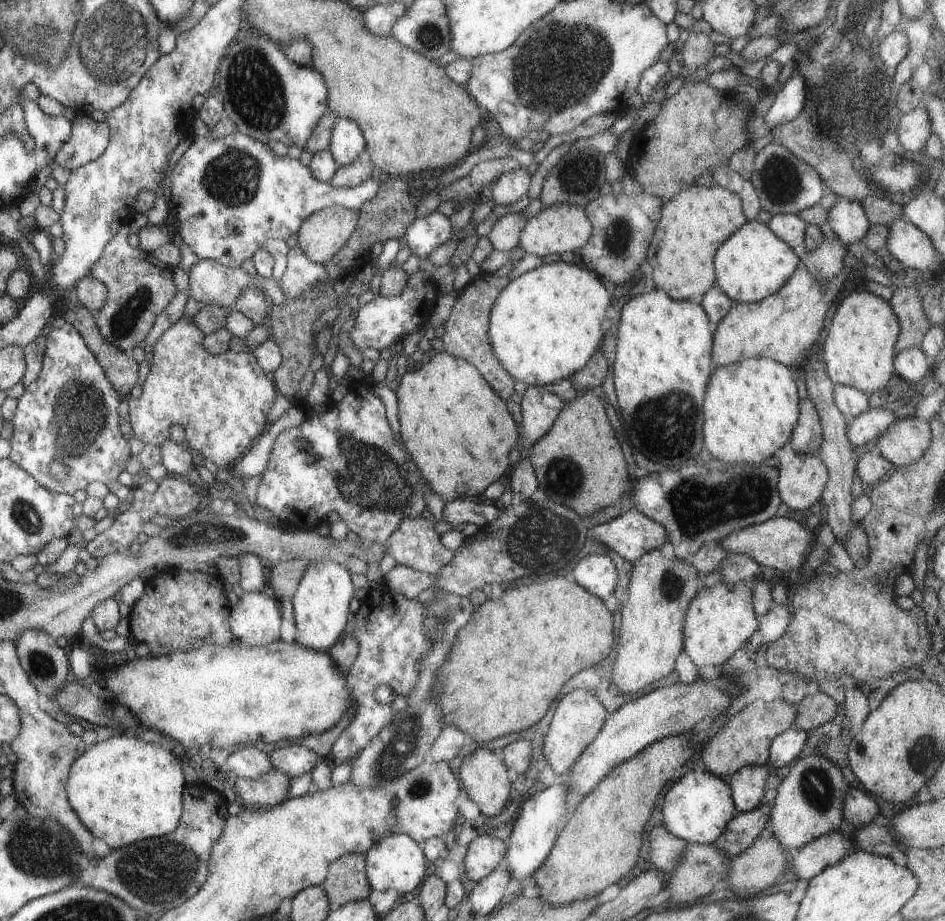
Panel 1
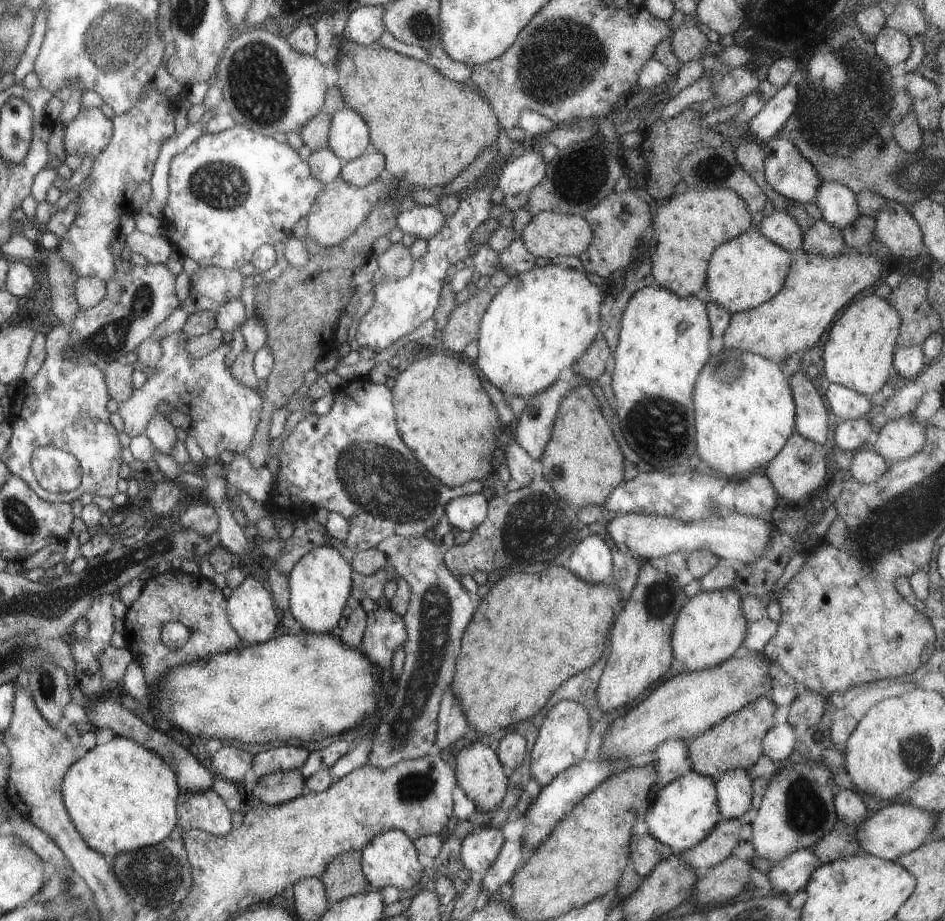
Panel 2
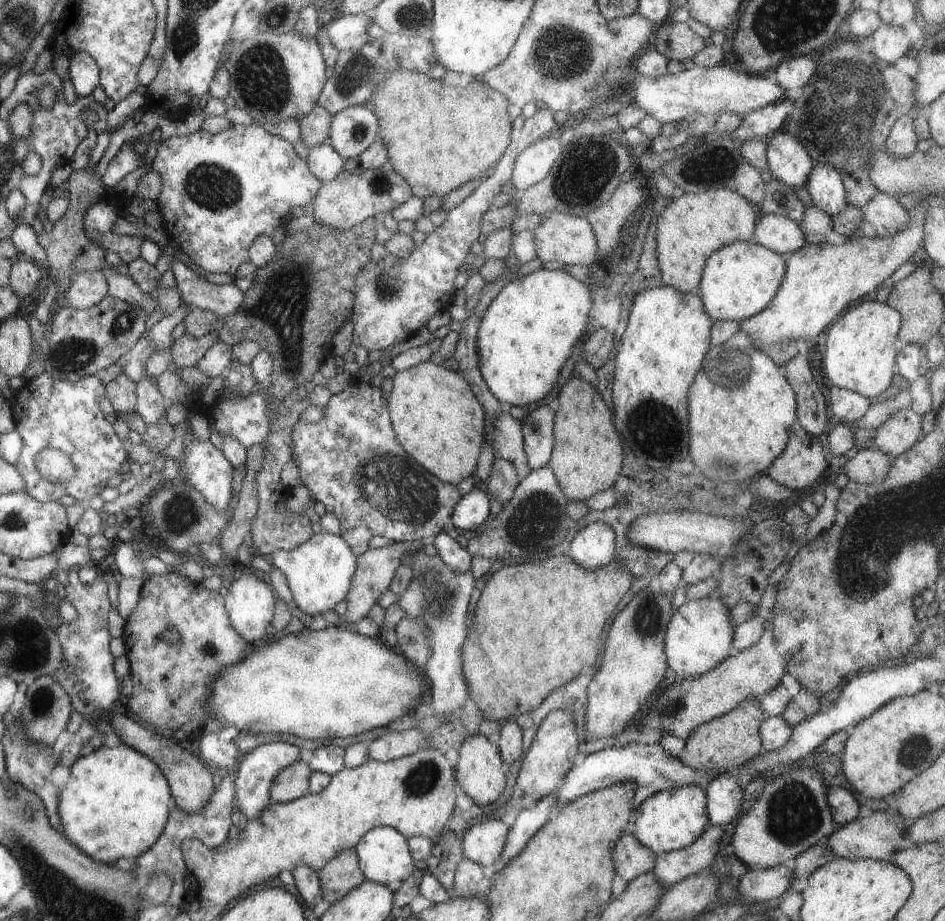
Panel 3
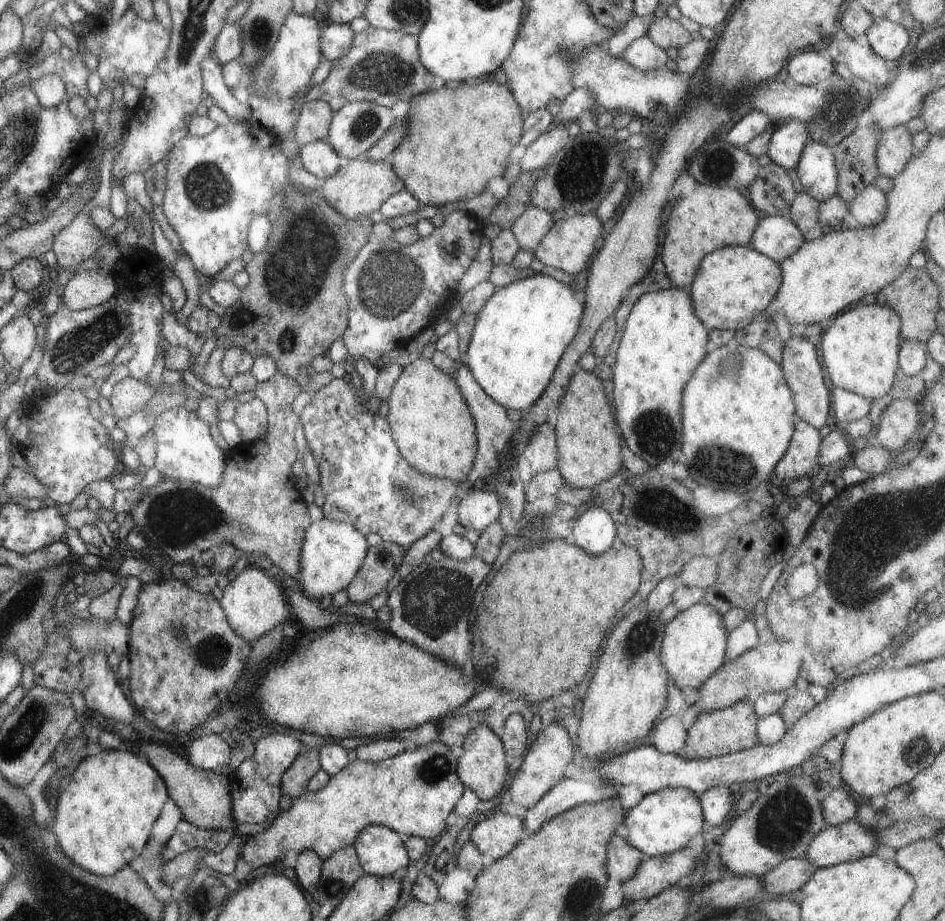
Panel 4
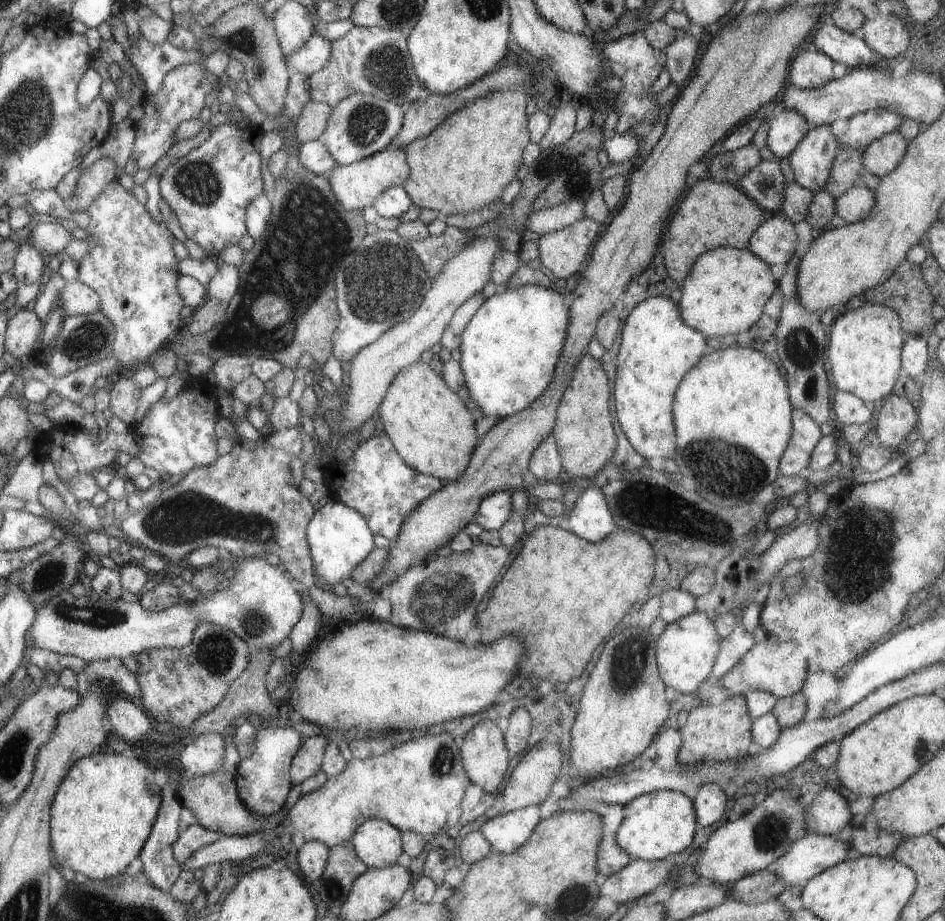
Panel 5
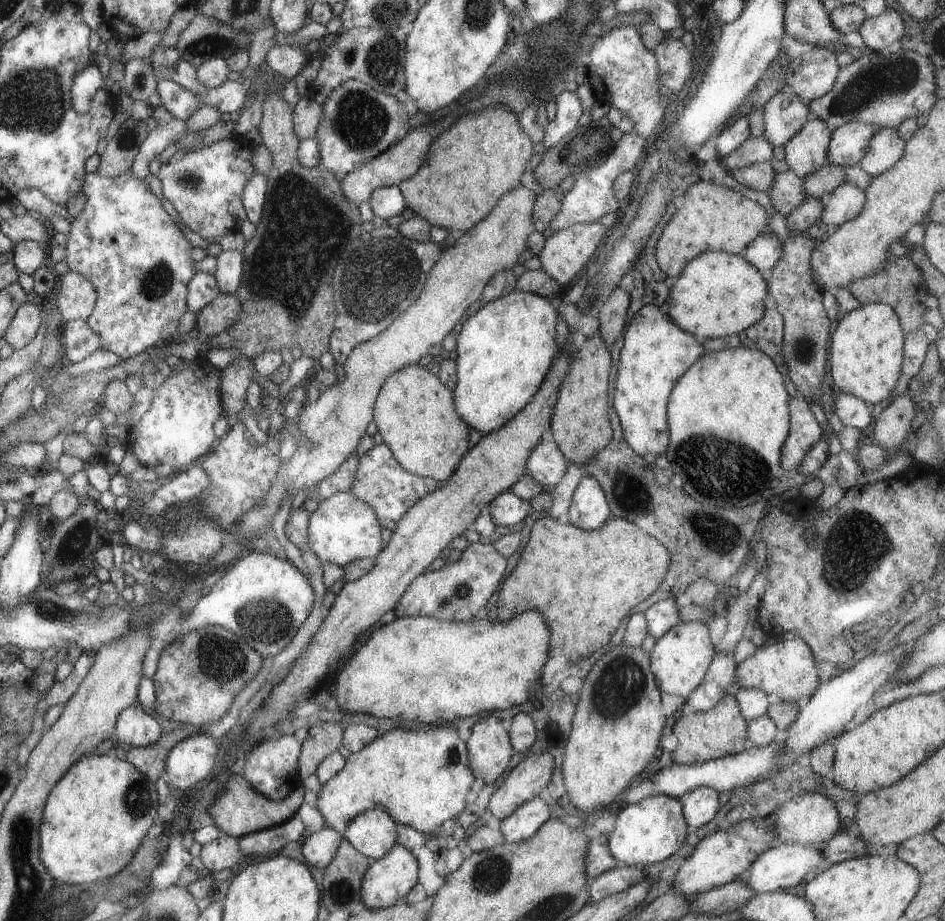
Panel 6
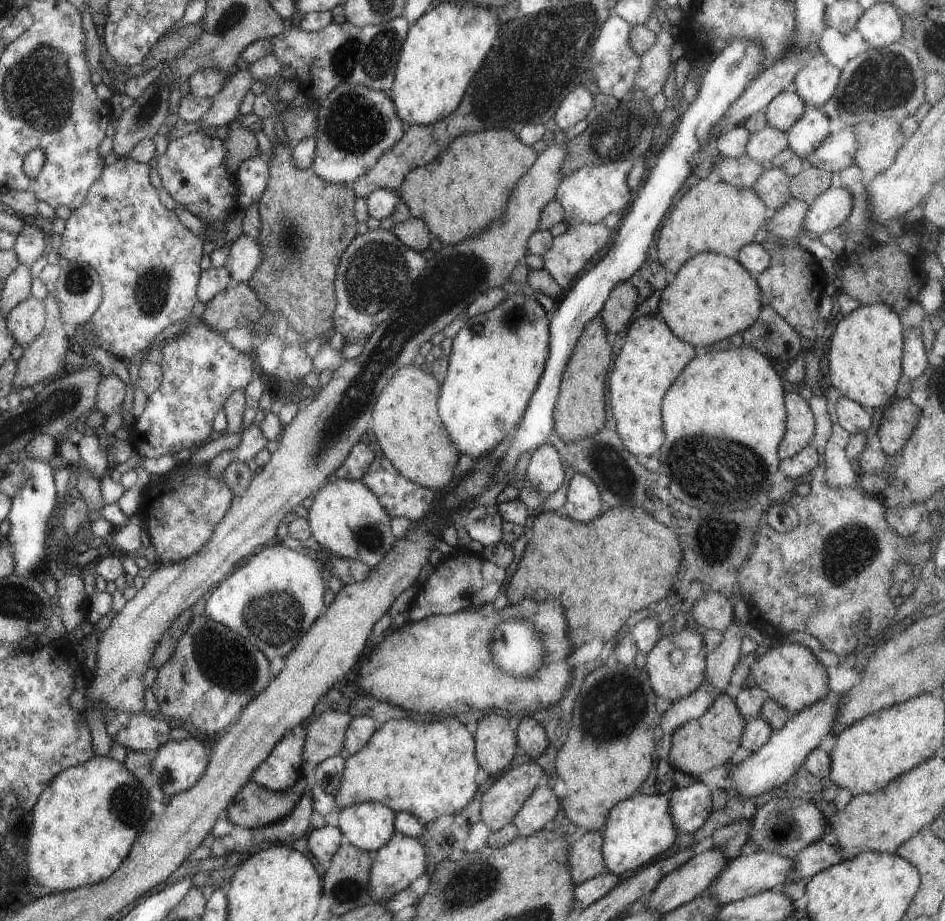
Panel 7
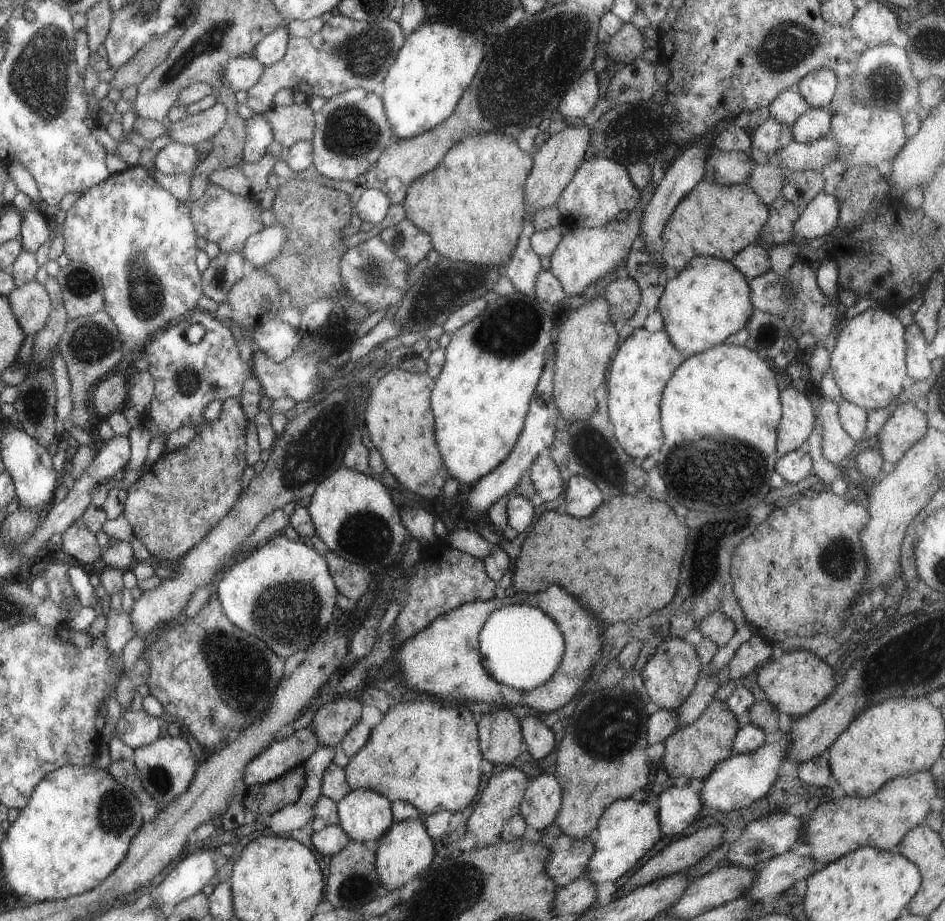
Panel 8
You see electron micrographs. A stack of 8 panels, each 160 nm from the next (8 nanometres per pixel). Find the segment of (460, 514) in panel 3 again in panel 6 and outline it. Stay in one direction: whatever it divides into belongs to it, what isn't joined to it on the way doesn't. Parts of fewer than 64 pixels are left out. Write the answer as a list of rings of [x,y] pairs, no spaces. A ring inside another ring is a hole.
[[[508,490],[498,494],[488,504],[491,522],[497,526],[520,526],[529,512],[530,504],[513,496]]]

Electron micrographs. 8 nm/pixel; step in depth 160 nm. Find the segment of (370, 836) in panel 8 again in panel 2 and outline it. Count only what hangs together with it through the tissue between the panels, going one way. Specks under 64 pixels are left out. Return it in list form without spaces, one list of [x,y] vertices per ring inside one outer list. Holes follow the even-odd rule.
[[[397,829],[375,835],[360,851],[360,867],[369,888],[380,891],[385,887],[395,887],[404,891],[415,886],[420,881],[423,867],[417,861],[417,854],[412,846],[412,840]]]

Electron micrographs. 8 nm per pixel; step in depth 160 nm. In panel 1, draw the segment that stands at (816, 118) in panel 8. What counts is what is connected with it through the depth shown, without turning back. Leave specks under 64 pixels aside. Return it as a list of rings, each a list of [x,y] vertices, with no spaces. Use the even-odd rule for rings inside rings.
[[[839,197],[827,212],[827,226],[845,246],[861,240],[872,225],[863,212],[861,203]]]

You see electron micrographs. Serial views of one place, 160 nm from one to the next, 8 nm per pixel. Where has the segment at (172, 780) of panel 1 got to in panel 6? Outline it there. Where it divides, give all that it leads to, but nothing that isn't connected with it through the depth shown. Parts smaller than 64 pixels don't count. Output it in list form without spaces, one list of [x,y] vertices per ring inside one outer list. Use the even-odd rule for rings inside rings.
[[[87,753],[80,759],[77,759],[66,771],[65,774],[58,778],[57,782],[53,785],[53,788],[49,790],[45,804],[43,804],[43,810],[41,810],[41,824],[39,824],[38,830],[38,855],[43,867],[45,867],[46,873],[53,880],[59,880],[67,885],[70,884],[91,884],[99,878],[112,877],[117,874],[124,866],[129,862],[129,859],[133,856],[135,849],[140,845],[143,837],[149,833],[150,826],[153,826],[159,818],[156,806],[158,802],[158,796],[156,795],[154,785],[148,781],[143,774],[139,774],[131,764],[125,762],[125,760],[119,760],[119,758],[110,757],[109,755],[98,755],[93,753]]]

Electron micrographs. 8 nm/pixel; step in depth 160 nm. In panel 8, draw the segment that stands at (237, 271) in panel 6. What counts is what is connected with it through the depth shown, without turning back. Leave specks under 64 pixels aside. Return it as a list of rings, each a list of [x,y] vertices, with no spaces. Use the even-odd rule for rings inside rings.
[[[273,224],[248,236],[239,252],[244,262],[256,269],[274,259],[283,249],[285,241],[285,229],[281,225]]]

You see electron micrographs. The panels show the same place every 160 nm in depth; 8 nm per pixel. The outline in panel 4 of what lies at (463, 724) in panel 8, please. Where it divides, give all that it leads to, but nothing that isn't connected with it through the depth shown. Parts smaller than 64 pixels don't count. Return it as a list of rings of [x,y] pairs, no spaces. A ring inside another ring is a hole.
[[[435,741],[414,749],[405,749],[391,758],[376,763],[355,759],[347,763],[337,774],[329,777],[319,790],[305,790],[297,798],[291,799],[289,808],[286,811],[281,810],[271,819],[267,828],[239,840],[235,867],[230,875],[241,885],[255,868],[273,864],[289,849],[295,854],[312,850],[321,860],[325,860],[336,850],[351,845],[361,829],[369,825],[386,826],[405,836],[421,837],[429,843],[433,842],[446,829],[445,818],[461,796],[462,787],[456,773],[456,757],[449,752],[447,745]]]

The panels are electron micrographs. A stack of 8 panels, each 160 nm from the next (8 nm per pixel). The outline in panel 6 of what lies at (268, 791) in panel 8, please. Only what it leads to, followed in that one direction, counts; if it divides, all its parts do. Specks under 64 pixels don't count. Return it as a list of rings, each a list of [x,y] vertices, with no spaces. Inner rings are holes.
[[[233,773],[226,780],[224,790],[206,809],[206,814],[221,833],[238,839],[250,832],[281,824],[288,818],[291,818],[301,806],[302,796],[303,787],[301,783],[299,783],[285,798],[272,801],[271,799],[261,796],[258,792],[255,792],[243,776]]]

